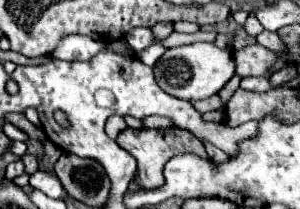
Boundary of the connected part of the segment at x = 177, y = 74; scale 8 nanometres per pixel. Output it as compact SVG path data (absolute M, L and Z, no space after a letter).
M194 42L188 46L170 48L154 64L154 76L158 86L180 100L202 100L218 94L224 84L234 76L234 60L230 50L222 50L210 42Z

